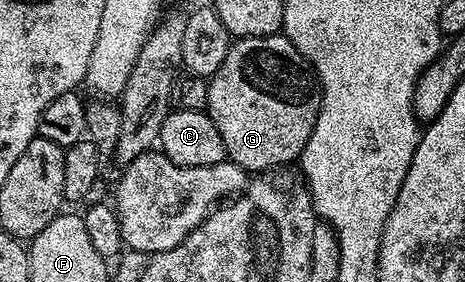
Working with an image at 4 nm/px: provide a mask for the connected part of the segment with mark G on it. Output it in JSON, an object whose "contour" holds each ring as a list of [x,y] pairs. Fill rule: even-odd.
{"contour":[[[284,33],[258,38],[237,38],[223,64],[208,79],[209,119],[219,128],[228,161],[239,164],[247,172],[264,172],[285,168],[300,159],[303,148],[315,128],[321,107],[321,84],[309,61],[296,50]]]}

